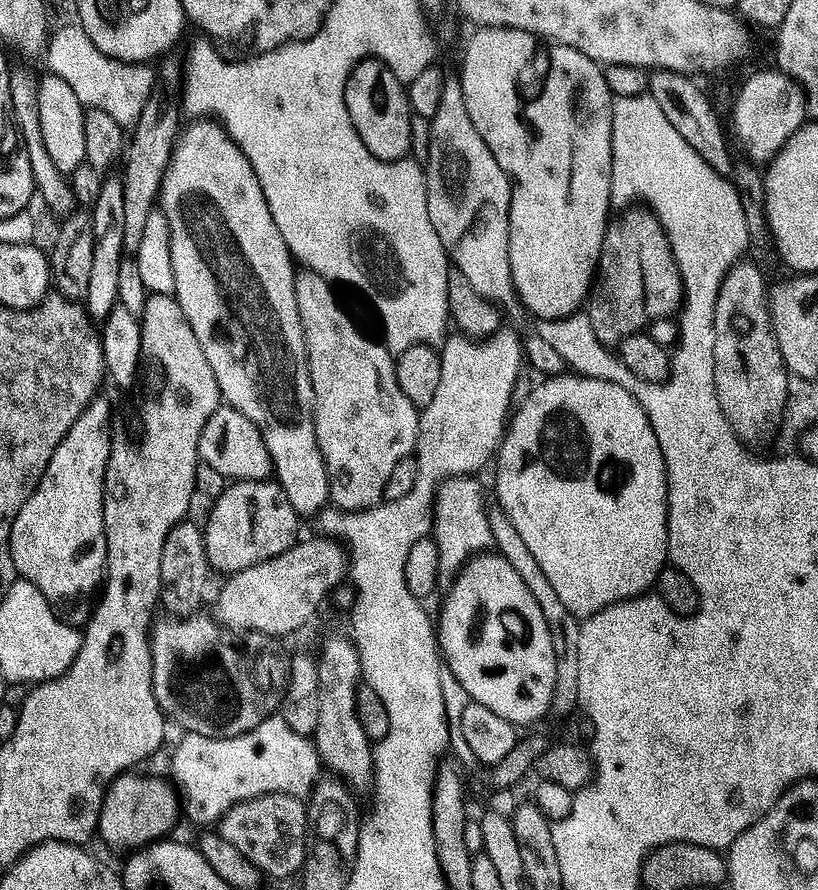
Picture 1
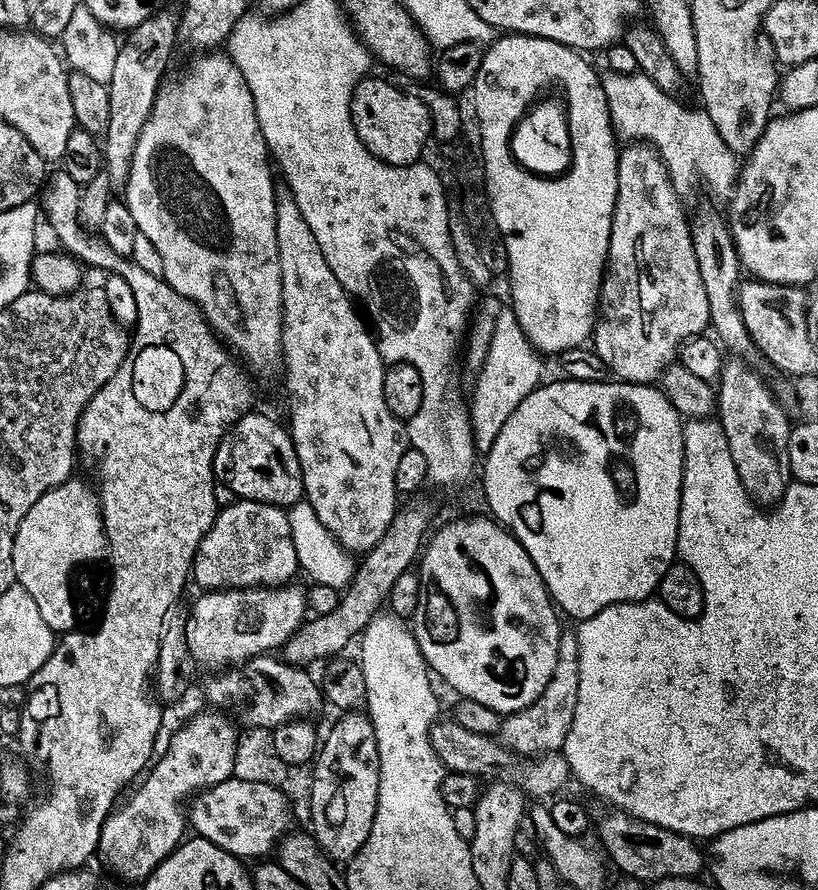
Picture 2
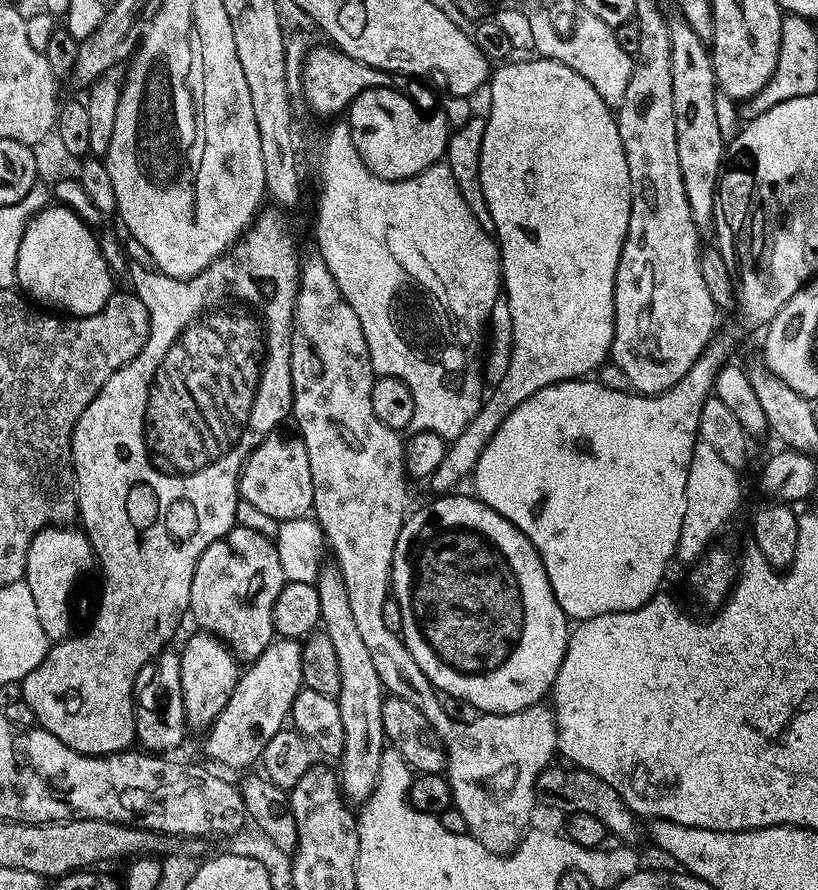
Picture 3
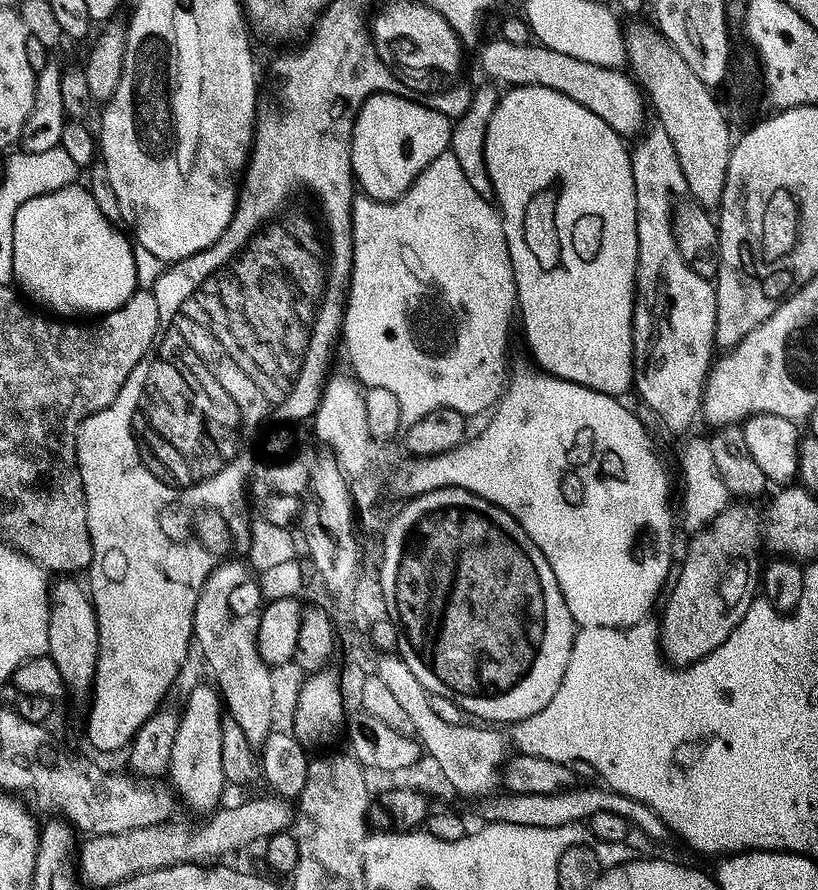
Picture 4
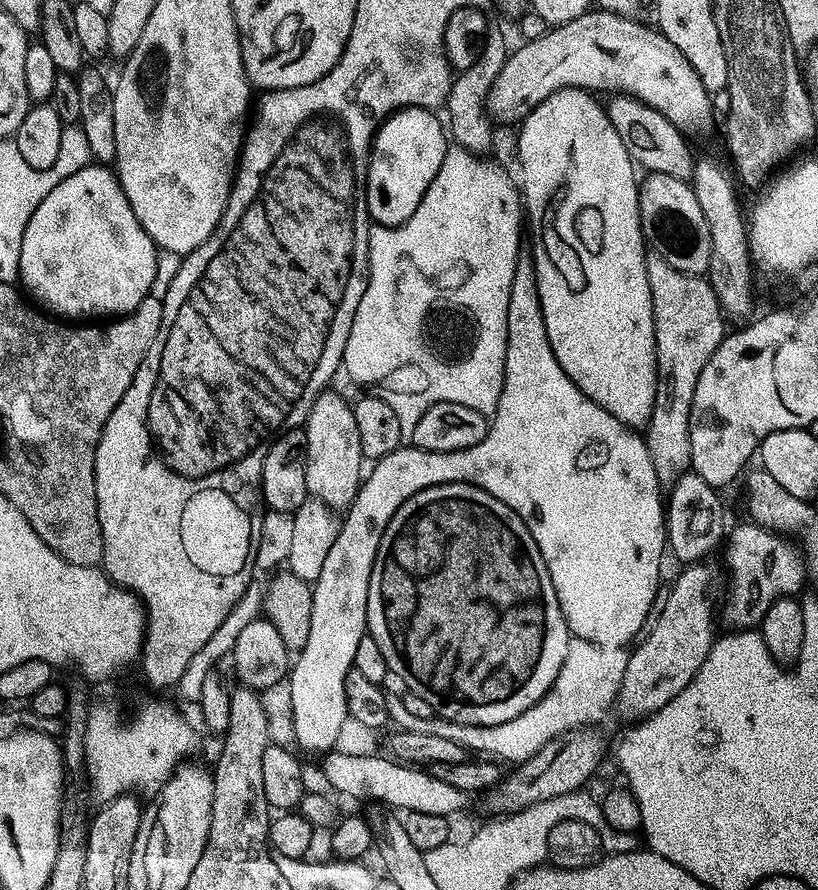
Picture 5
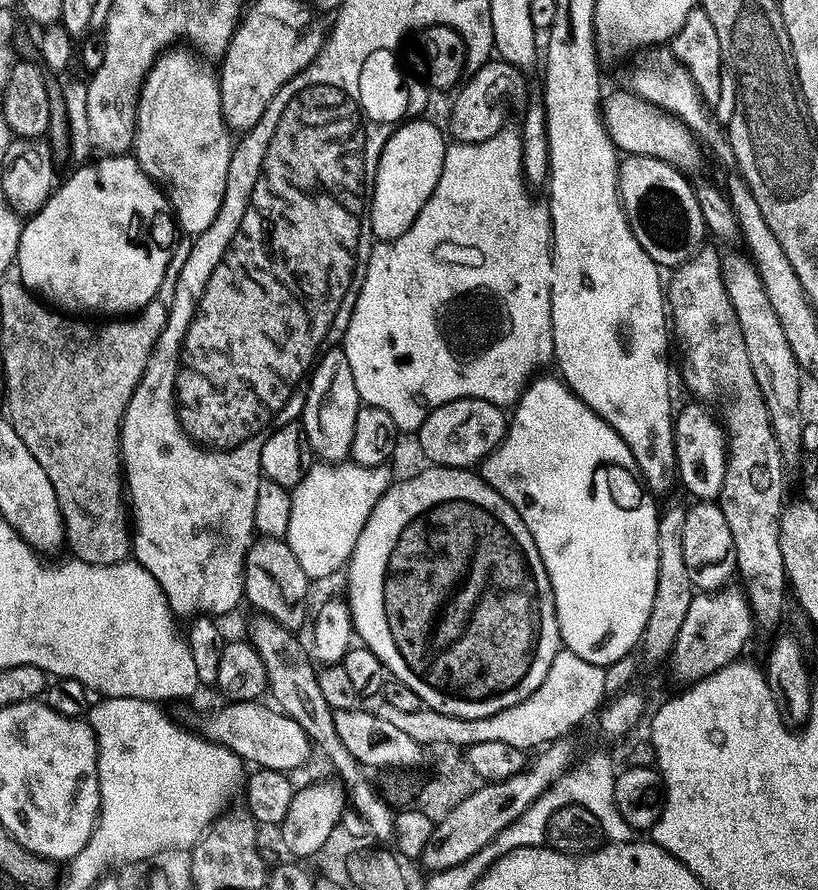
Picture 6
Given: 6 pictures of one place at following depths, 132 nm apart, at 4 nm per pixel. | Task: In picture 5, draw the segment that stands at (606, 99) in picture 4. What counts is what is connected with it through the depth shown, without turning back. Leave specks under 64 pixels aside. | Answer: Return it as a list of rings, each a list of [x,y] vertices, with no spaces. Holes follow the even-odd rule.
[[[616,94],[610,99],[609,104],[606,104],[608,117],[633,163],[646,172],[668,174],[679,180],[691,181],[695,159],[682,131],[653,107],[646,106],[632,96]]]

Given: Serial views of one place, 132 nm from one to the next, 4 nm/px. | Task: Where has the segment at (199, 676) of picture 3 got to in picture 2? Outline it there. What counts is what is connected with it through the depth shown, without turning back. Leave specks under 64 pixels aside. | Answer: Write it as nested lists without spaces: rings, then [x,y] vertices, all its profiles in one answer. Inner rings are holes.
[[[289,582],[281,584],[279,586],[265,586],[263,588],[226,588],[223,590],[204,590],[199,593],[200,597],[197,598],[193,604],[190,604],[188,608],[188,621],[186,622],[186,646],[190,646],[190,654],[193,661],[197,665],[200,664],[204,668],[212,668],[211,670],[223,670],[229,666],[239,666],[244,663],[245,660],[252,660],[256,656],[263,656],[271,653],[273,650],[283,649],[284,643],[292,637],[297,630],[299,630],[301,624],[305,623],[306,615],[304,611],[308,608],[308,600],[304,597],[302,589],[296,585],[296,582]]]

